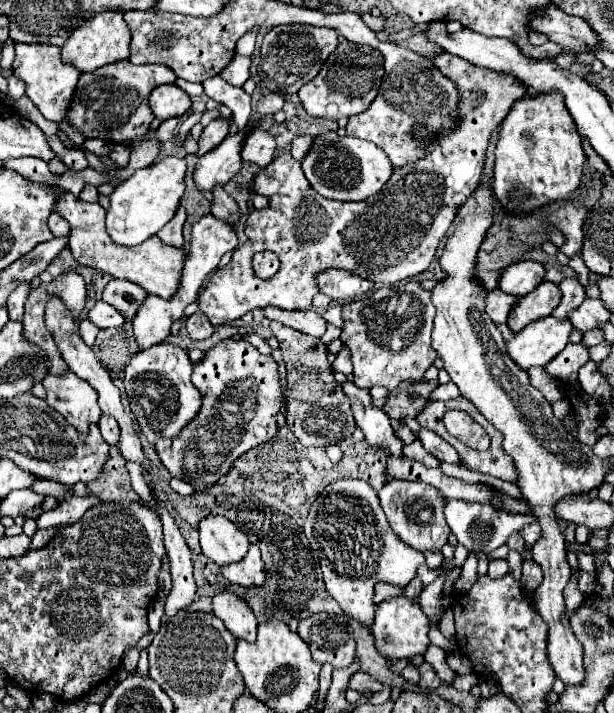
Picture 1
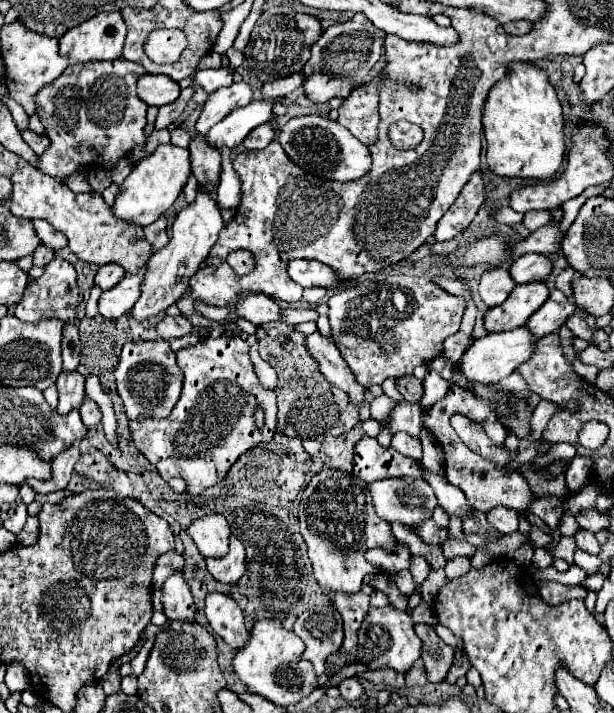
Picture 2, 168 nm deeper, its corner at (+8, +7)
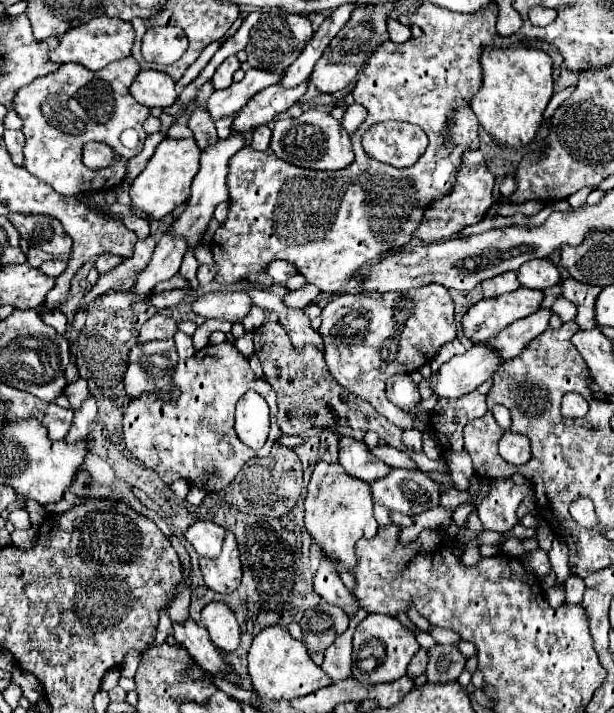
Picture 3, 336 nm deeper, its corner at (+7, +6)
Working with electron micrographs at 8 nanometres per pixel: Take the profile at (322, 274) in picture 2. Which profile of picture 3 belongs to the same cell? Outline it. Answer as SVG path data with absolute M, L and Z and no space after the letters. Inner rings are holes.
M274 260L274 262L270 262L270 266L266 266L266 274L272 276L274 282L284 282L290 276L298 274L298 270L292 264L284 262L284 260Z

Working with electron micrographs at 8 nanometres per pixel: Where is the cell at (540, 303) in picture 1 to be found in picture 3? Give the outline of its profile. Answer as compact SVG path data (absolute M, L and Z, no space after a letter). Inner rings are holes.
M518 288L506 296L482 298L472 304L462 318L462 332L474 344L484 344L508 324L534 314L542 304L542 290Z

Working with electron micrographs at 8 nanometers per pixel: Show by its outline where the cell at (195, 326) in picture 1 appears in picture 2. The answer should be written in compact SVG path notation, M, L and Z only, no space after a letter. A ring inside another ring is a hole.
M177 315L177 317L165 317L159 325L157 325L157 331L163 339L175 339L175 337L183 337L183 335L189 335L193 333L193 325L189 323L187 317L183 315Z

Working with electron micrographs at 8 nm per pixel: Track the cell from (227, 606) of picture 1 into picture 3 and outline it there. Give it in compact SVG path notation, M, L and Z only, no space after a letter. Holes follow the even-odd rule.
M210 602L200 616L200 626L204 626L212 638L212 642L222 652L234 652L240 644L240 626L236 622L234 612L222 602Z

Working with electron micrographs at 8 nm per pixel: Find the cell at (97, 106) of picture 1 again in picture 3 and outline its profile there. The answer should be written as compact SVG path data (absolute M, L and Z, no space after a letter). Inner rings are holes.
M132 56L112 62L98 72L86 70L82 64L68 62L56 72L36 78L30 86L22 86L12 104L24 122L24 168L50 184L62 196L114 190L114 186L118 186L126 176L126 160L142 150L146 138L142 122L150 116L150 108L138 104L128 92L138 70L140 66ZM126 128L134 128L140 134L140 144L134 150L120 142L120 134ZM90 140L112 146L118 154L116 162L104 170L88 170L82 164L82 146Z

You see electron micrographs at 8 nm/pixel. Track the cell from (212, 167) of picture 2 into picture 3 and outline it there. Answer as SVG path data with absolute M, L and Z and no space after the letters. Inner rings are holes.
M196 106L194 112L190 114L188 128L194 132L194 140L200 146L200 150L204 150L206 146L210 146L210 144L214 144L218 140L214 120L210 118L210 112L206 108L202 108L202 106Z

